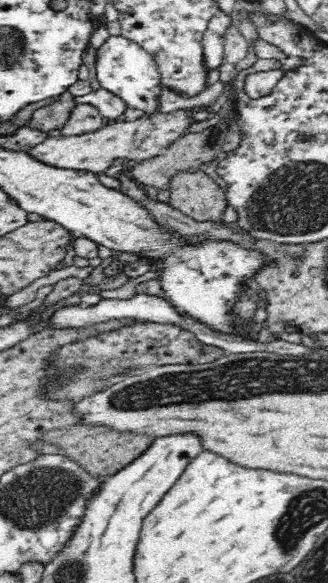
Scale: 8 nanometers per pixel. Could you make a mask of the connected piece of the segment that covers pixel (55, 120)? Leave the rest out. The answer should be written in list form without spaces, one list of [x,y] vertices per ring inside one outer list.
[[[67,91],[60,100],[34,110],[30,123],[34,128],[40,128],[44,132],[49,130],[61,130],[64,124],[70,120],[74,108],[78,106],[78,98]]]

